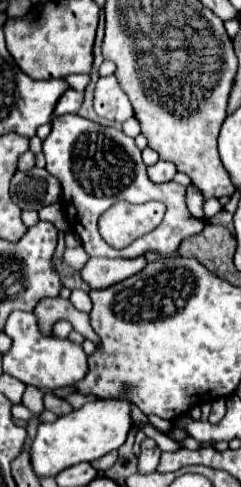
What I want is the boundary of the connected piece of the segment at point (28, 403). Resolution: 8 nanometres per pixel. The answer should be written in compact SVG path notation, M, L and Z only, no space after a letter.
M27 387L25 395L23 395L23 405L33 415L41 415L45 411L45 407L43 407L43 391L37 389L37 387Z

